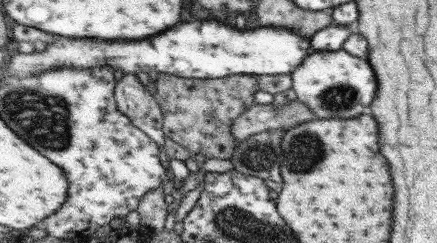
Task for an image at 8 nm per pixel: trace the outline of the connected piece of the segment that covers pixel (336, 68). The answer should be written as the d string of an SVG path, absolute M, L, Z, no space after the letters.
M342 48L338 51L312 51L291 76L297 100L314 111L320 119L350 119L362 113L370 113L377 81L367 59L353 57Z

